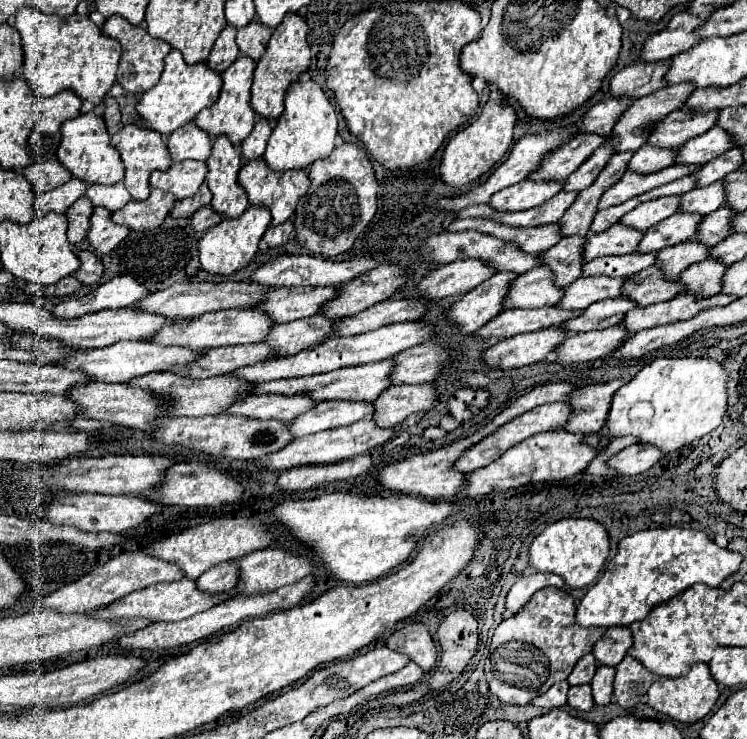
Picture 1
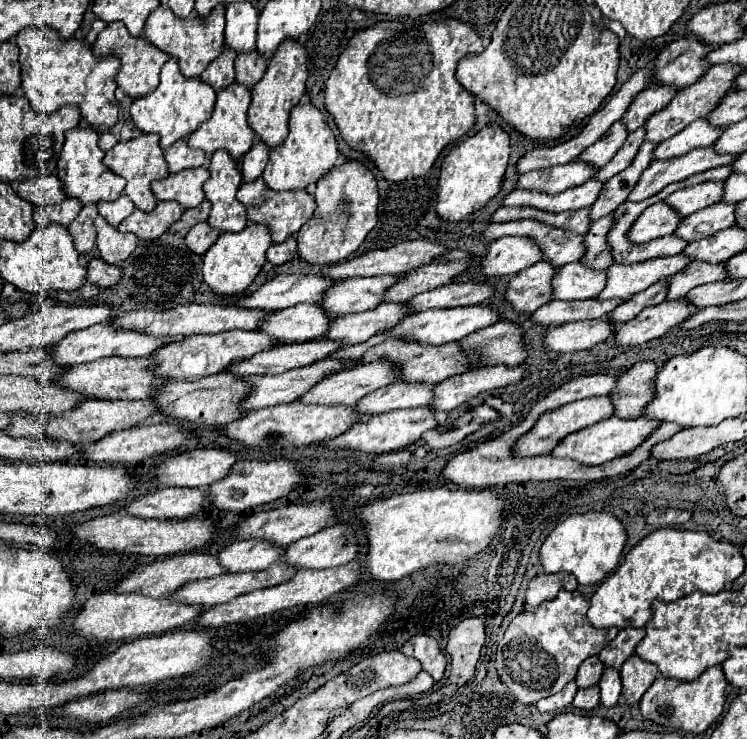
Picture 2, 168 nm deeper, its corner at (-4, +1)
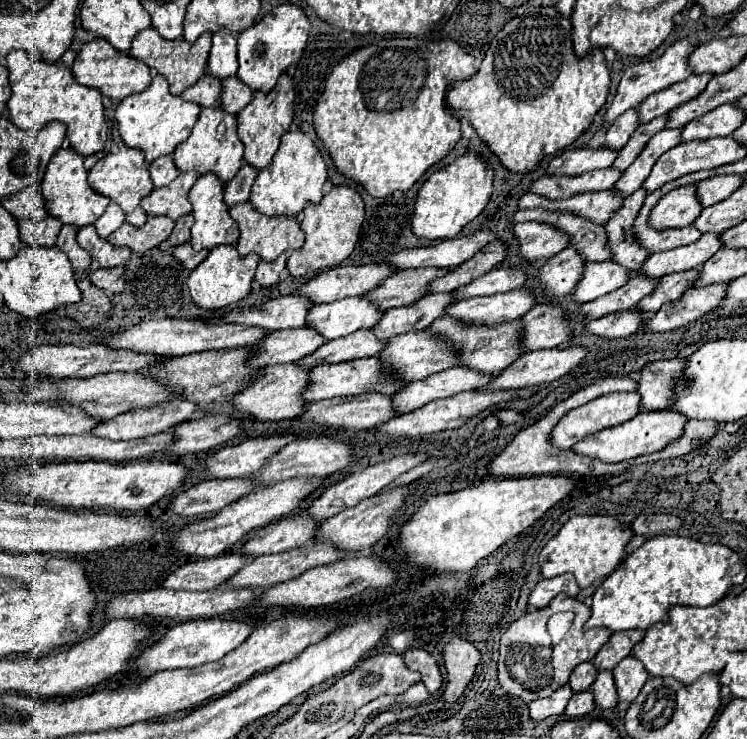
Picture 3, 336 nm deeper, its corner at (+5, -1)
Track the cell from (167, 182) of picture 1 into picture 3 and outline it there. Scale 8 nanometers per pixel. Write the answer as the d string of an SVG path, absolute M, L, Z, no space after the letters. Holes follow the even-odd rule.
M195 171L181 173L171 185L153 189L151 195L147 195L141 201L141 207L145 209L147 215L153 215L153 217L165 215L165 217L177 221L179 217L191 213L191 203L187 201L187 193L195 181L197 181Z

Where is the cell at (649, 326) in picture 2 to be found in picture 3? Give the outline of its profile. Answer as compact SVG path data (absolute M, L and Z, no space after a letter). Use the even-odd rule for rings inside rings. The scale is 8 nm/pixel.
M715 283L707 287L695 287L683 295L681 301L677 303L667 303L663 305L653 317L647 317L645 327L651 331L671 331L677 327L683 327L709 311L717 309L719 303L727 295L729 283Z

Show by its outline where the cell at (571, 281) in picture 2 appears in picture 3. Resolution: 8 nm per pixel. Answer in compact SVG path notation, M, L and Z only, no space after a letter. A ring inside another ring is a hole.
M603 261L603 263L587 263L583 279L577 283L573 295L579 303L593 301L601 295L607 295L619 287L623 287L629 279L629 269L619 267L619 263Z

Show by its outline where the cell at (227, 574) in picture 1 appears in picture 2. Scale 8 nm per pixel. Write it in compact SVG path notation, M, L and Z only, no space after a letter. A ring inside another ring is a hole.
M236 541L224 547L218 553L220 565L224 565L226 573L246 573L246 571L260 571L272 563L278 563L284 555L284 549L276 545L268 545L266 541Z

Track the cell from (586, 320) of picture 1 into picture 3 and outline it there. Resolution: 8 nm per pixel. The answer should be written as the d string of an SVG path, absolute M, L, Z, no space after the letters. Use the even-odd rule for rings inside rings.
M697 269L665 275L665 277L661 277L661 285L659 285L651 295L647 295L647 297L639 303L639 307L641 307L645 313L655 313L655 311L659 311L661 305L679 301L679 299L685 295L685 291L693 287L693 283L695 283L697 279L699 279L699 271L697 271Z

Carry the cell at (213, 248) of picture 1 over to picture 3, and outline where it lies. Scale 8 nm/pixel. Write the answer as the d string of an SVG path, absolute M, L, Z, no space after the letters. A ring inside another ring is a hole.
M219 245L215 249L211 249L207 259L187 279L193 303L199 305L201 309L215 311L215 309L223 309L223 307L229 307L233 303L241 301L251 291L251 281L253 281L257 265L259 265L257 255L239 257L239 253L233 245Z

